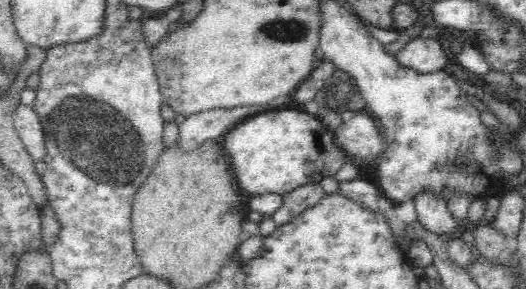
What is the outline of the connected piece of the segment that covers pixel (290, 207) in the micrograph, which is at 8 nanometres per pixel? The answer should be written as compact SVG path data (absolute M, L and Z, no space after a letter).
M319 182L302 185L300 188L282 195L282 205L271 213L275 225L284 225L292 221L296 215L300 215L305 209L316 205L325 194Z

